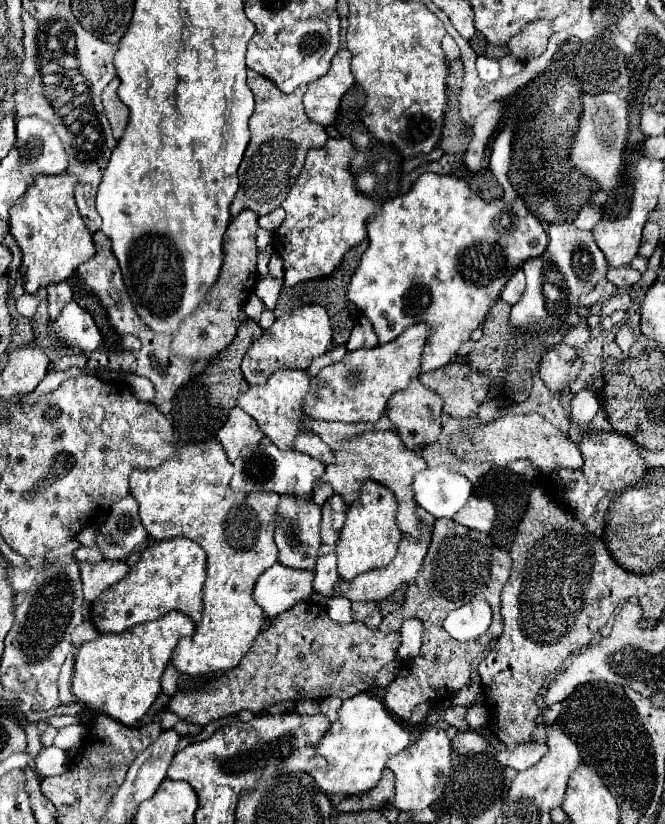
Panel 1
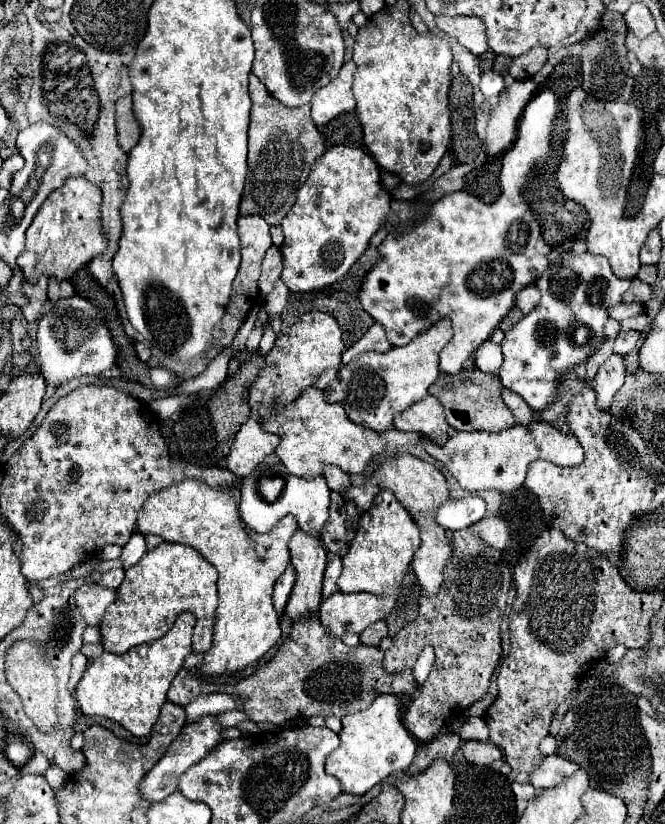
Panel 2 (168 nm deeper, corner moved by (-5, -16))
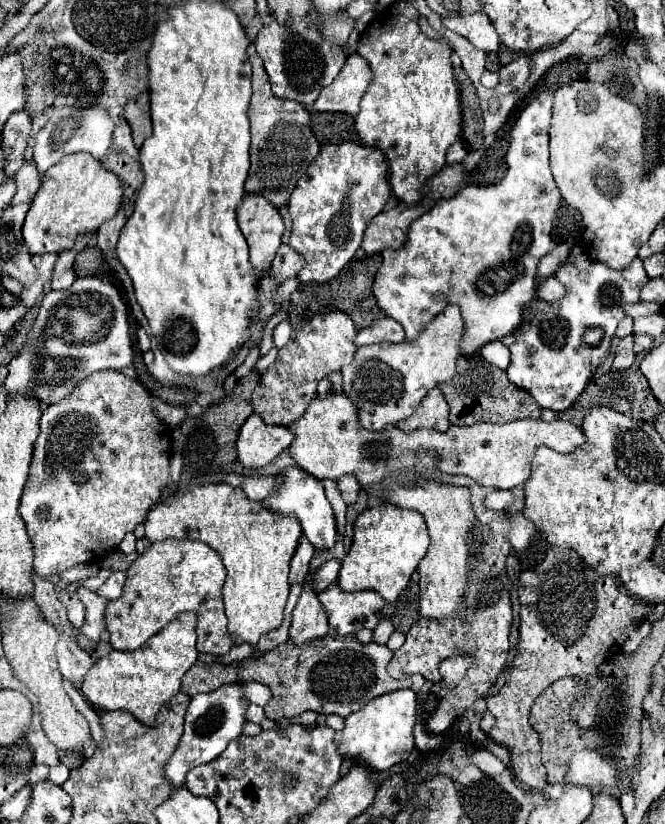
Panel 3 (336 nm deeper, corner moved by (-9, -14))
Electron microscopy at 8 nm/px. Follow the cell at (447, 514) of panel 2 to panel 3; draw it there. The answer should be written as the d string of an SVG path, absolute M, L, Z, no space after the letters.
M494 490L492 494L488 494L488 498L486 498L484 504L486 504L490 510L502 512L502 510L508 510L508 508L512 506L512 502L514 502L512 490Z

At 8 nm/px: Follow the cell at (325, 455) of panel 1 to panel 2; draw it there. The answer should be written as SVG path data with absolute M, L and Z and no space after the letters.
M324 466L322 476L326 478L330 490L334 490L334 492L342 492L342 488L350 486L350 478L348 478L348 474L346 474L344 470L340 470L338 466Z

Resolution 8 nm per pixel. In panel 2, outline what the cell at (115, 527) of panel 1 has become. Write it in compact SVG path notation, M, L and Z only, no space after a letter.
M114 568L114 570L102 574L102 582L100 584L106 586L106 588L118 588L122 584L122 580L124 580L124 570L122 568Z

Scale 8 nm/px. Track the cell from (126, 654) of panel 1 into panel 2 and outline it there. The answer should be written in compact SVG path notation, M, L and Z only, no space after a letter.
M184 612L174 622L172 630L166 636L154 640L152 644L134 646L126 654L102 652L100 658L94 658L88 664L74 692L74 698L80 704L82 714L104 716L118 722L138 738L148 736L160 716L160 708L166 702L166 692L174 676L182 668L184 658L192 652L194 622L194 614Z

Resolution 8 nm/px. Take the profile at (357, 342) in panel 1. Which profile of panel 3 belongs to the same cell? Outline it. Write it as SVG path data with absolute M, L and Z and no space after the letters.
M382 318L374 322L372 326L364 328L356 336L356 346L366 346L366 344L376 344L376 342L404 342L406 334L404 328L394 320L394 318Z

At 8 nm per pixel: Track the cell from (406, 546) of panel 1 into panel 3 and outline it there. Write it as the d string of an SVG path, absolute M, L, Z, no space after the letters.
M332 584L318 594L318 600L328 614L330 638L342 638L362 628L374 630L376 624L385 617L382 608L386 600L374 590L342 592L336 584Z

